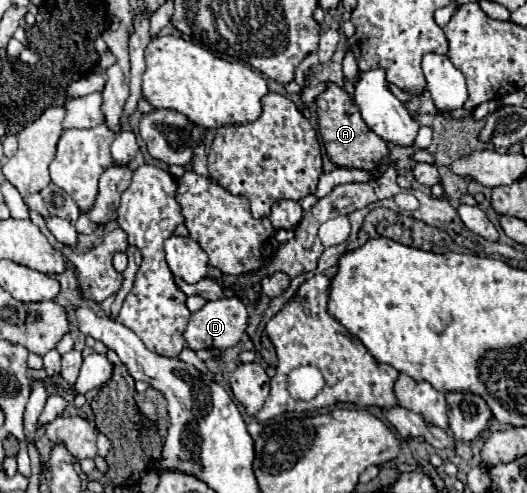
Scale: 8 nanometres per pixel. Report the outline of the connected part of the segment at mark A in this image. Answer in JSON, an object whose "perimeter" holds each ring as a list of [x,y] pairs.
{"perimeter":[[[328,82],[326,90],[316,98],[316,110],[318,110],[318,130],[322,134],[326,154],[336,166],[360,168],[360,170],[376,170],[380,160],[390,156],[388,142],[384,142],[380,136],[376,136],[366,126],[366,122],[362,120],[354,100],[340,86]]]}

